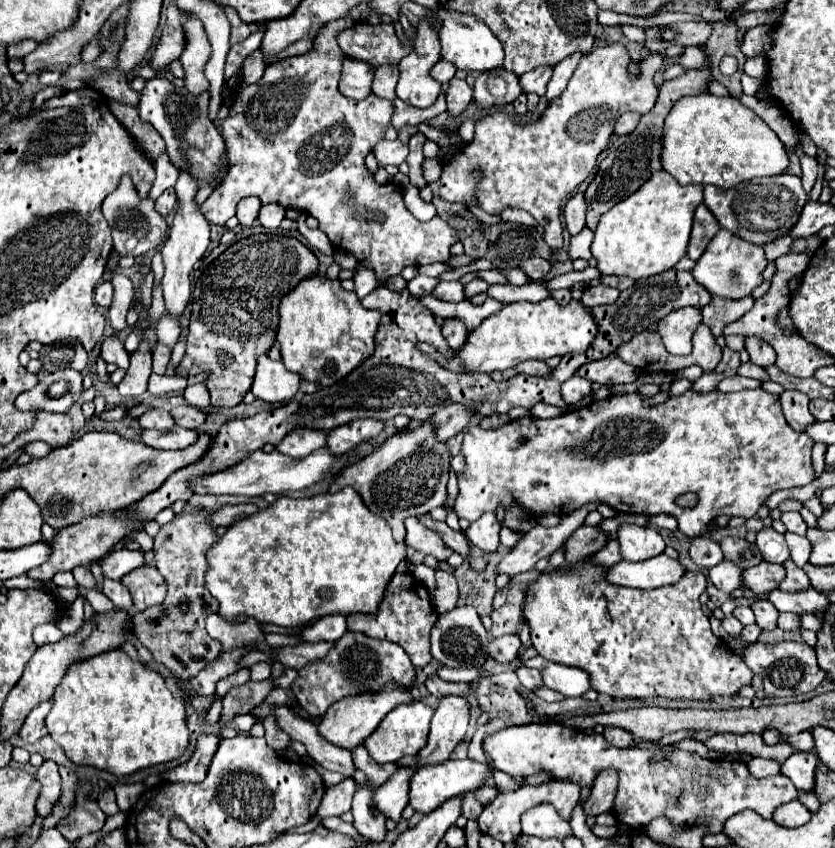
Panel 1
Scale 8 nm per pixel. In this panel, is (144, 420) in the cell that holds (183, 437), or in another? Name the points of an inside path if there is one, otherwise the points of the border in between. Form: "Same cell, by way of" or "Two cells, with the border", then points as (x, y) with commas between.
Two cells, with the border (141, 429), (168, 431), (168, 429), (174, 427), (175, 424)

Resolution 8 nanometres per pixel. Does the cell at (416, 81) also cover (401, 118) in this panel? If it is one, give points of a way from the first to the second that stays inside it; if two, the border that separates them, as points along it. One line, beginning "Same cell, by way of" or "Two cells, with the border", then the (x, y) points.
Two cells, with the border (397, 98), (411, 103), (414, 107), (425, 109), (436, 102), (441, 92)

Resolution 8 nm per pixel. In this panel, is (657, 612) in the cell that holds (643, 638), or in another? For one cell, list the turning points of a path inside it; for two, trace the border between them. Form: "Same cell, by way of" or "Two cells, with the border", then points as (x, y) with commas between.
Same cell, by way of (658, 627)

